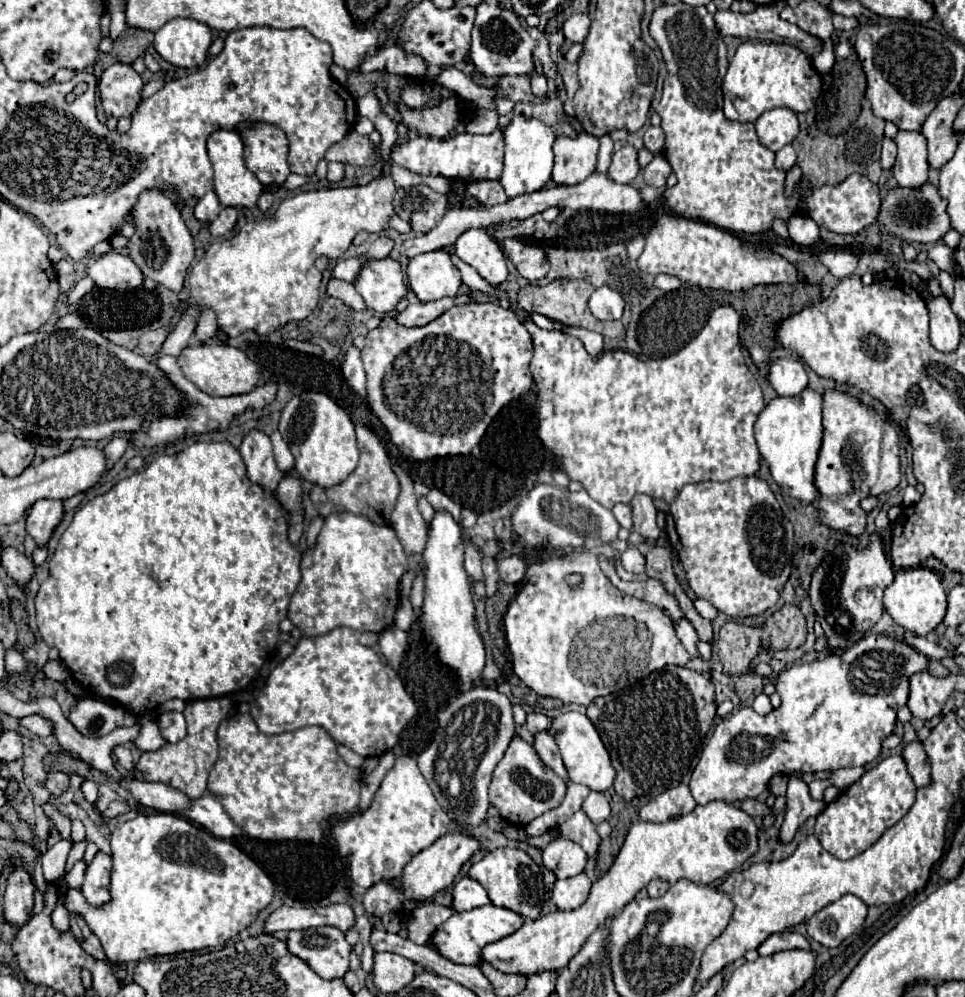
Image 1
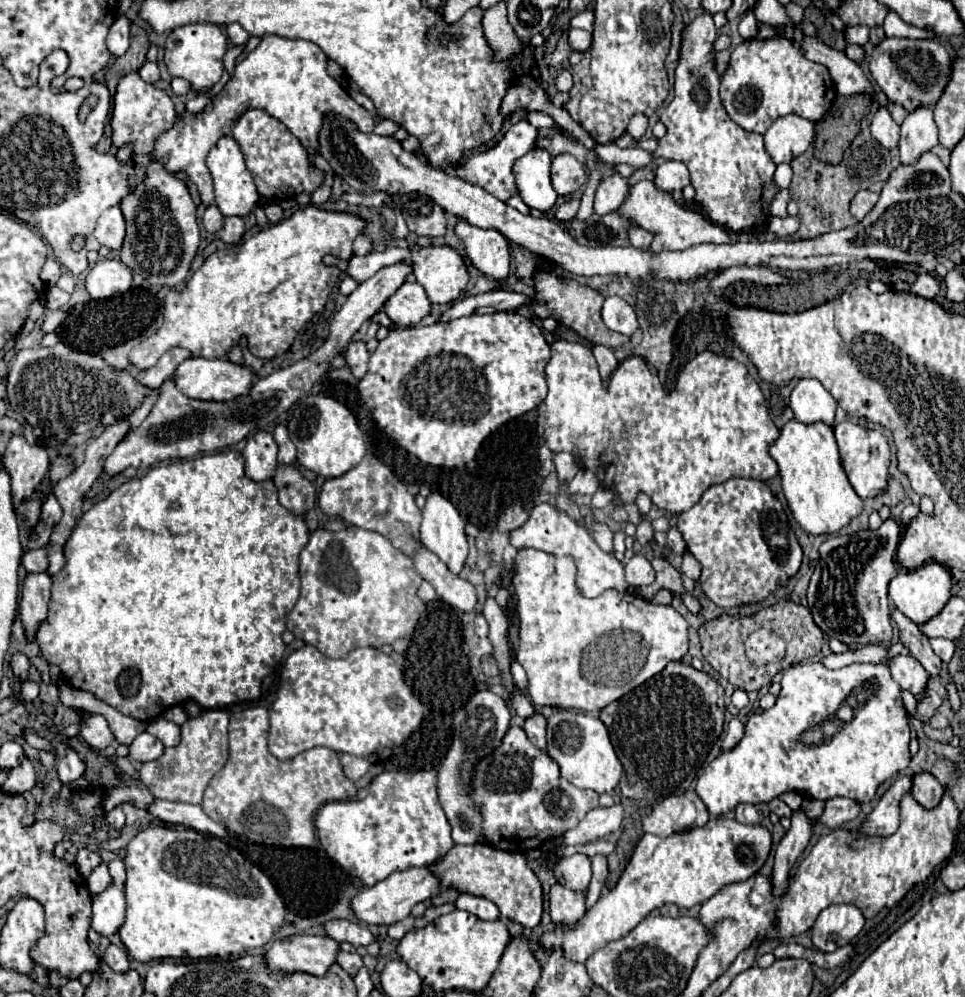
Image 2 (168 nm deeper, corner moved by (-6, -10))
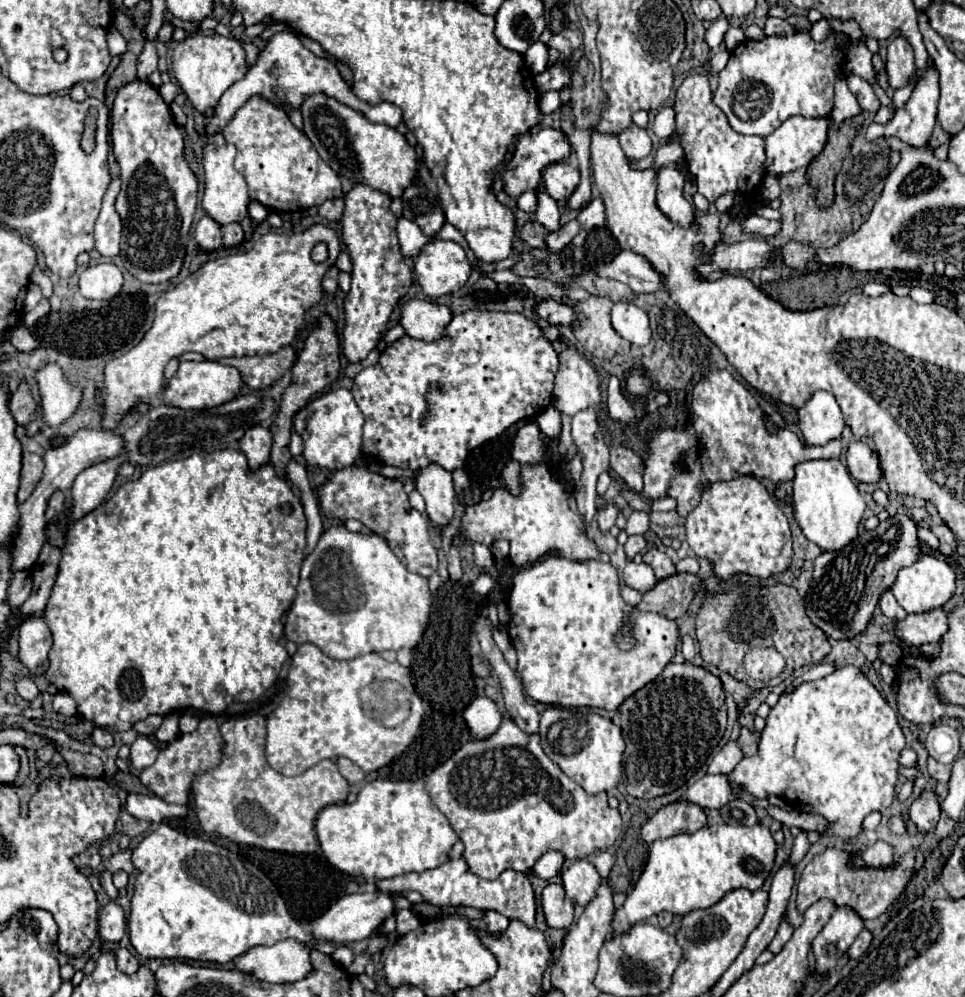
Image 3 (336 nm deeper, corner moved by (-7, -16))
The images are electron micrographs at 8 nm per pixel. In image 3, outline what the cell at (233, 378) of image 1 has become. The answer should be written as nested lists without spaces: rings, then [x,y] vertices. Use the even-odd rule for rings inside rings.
[[[214,360],[202,362],[180,362],[178,372],[168,380],[166,390],[162,392],[162,400],[166,406],[176,406],[184,410],[202,410],[216,408],[228,400],[234,400],[240,392],[240,372],[232,366],[224,366]]]

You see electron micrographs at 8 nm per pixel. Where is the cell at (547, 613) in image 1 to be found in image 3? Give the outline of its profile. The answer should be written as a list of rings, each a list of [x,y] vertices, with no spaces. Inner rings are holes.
[[[548,556],[540,558],[536,564],[528,564],[520,568],[514,576],[512,592],[508,598],[510,622],[508,634],[518,652],[518,676],[522,680],[524,692],[544,704],[560,704],[560,706],[590,706],[590,708],[604,708],[616,710],[628,696],[636,690],[652,682],[664,666],[672,660],[676,646],[680,642],[680,632],[674,620],[668,620],[654,612],[638,612],[636,608],[628,606],[620,596],[618,572],[612,564],[604,564],[598,560],[568,560],[562,556]],[[624,614],[634,616],[634,636],[638,646],[634,650],[620,650],[614,642],[614,634],[622,626]]]

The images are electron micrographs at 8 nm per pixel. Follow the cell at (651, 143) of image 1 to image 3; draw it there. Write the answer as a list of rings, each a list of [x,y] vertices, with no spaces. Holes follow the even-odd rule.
[[[630,124],[626,130],[622,130],[618,134],[618,138],[620,138],[620,146],[624,148],[624,154],[632,160],[644,158],[652,150],[652,142],[650,142],[646,130],[636,124]]]

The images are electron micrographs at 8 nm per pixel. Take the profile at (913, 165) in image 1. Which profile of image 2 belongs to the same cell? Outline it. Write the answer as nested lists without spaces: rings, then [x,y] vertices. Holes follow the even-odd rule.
[[[919,108],[911,112],[901,124],[899,154],[901,164],[915,164],[925,152],[937,146],[937,126],[933,122],[933,110]]]

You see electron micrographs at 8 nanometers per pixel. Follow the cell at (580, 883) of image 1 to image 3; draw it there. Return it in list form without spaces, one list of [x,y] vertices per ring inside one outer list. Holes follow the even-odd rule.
[[[548,884],[542,890],[542,910],[544,910],[546,924],[550,928],[566,930],[574,920],[574,906],[564,896],[562,884]]]

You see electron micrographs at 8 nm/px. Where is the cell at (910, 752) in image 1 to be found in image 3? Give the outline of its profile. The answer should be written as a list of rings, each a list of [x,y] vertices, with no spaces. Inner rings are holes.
[[[922,792],[920,798],[910,806],[910,820],[922,834],[934,832],[940,820],[940,806],[934,792]]]

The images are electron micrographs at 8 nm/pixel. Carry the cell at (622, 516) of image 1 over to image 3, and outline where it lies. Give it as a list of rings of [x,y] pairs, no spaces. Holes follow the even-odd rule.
[[[608,504],[606,508],[600,508],[600,510],[598,510],[598,528],[600,528],[602,532],[608,532],[608,530],[616,524],[616,516],[618,516],[616,506]]]

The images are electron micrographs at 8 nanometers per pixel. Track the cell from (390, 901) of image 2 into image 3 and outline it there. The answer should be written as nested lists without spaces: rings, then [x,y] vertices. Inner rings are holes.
[[[376,890],[372,894],[346,894],[310,924],[312,938],[316,942],[338,942],[338,944],[358,942],[368,938],[392,912],[394,912],[394,900],[386,892]]]

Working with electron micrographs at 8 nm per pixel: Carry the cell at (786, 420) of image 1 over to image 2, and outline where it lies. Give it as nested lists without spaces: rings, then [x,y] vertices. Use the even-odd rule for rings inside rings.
[[[795,418],[789,420],[779,428],[779,438],[769,446],[769,454],[779,466],[783,494],[793,518],[805,532],[833,534],[863,512],[863,500],[843,474],[833,428],[825,422],[803,424]]]

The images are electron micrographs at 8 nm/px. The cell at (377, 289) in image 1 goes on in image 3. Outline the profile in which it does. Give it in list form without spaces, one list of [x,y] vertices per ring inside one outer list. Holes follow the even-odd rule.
[[[414,298],[402,306],[400,324],[408,336],[424,342],[434,342],[444,336],[444,330],[452,318],[454,314],[448,306]]]

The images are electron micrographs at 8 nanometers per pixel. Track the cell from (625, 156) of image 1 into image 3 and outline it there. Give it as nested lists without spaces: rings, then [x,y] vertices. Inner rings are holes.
[[[600,198],[592,200],[588,206],[584,206],[578,216],[576,216],[578,224],[580,224],[580,230],[592,230],[592,228],[600,228],[604,226],[606,222],[606,216],[604,216],[604,204]]]

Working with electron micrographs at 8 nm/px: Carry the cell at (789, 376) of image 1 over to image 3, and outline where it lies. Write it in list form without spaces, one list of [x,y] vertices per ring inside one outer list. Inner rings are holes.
[[[816,392],[804,408],[798,410],[798,426],[804,442],[812,446],[824,446],[830,440],[840,438],[844,422],[836,398],[830,392]]]

